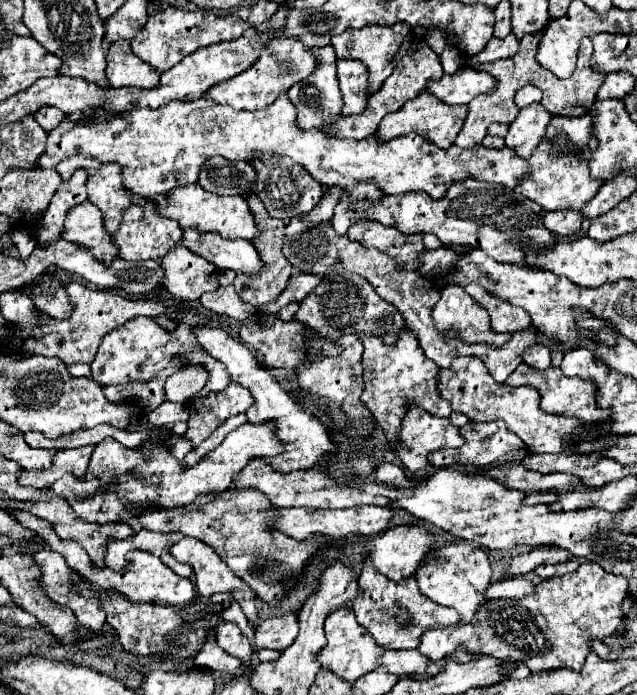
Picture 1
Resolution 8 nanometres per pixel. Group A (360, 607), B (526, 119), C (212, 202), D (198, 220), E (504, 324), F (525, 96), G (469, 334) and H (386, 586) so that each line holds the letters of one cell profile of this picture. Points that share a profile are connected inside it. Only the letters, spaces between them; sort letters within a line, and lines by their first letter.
A H
B
C D
E
F
G

